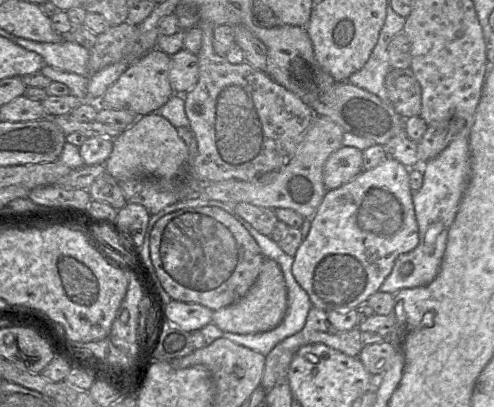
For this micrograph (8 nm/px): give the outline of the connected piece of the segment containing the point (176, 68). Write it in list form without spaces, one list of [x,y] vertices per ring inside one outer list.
[[[182,49],[171,56],[169,81],[174,94],[183,96],[191,90],[199,79],[199,61],[197,55]]]

